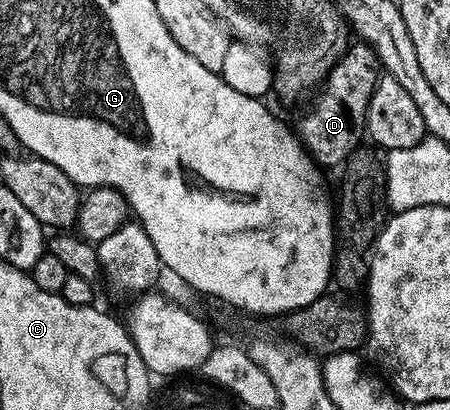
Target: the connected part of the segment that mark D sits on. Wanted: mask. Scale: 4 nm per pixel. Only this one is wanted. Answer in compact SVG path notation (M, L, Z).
M365 43L357 44L351 44L330 68L324 84L317 90L319 93L314 106L310 113L299 119L296 128L296 136L302 142L303 149L322 167L342 165L355 152L353 149L357 147L358 140L364 137L366 107L378 82L380 66L373 47Z

